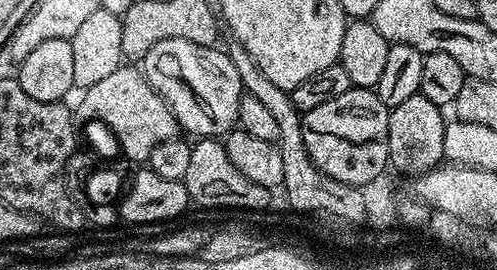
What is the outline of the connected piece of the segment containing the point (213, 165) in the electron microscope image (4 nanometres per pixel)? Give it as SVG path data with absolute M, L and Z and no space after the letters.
M199 139L191 146L189 167L182 179L188 198L204 210L267 211L271 207L272 190L253 183L246 175L241 175L237 167L229 161L223 141L219 139Z

